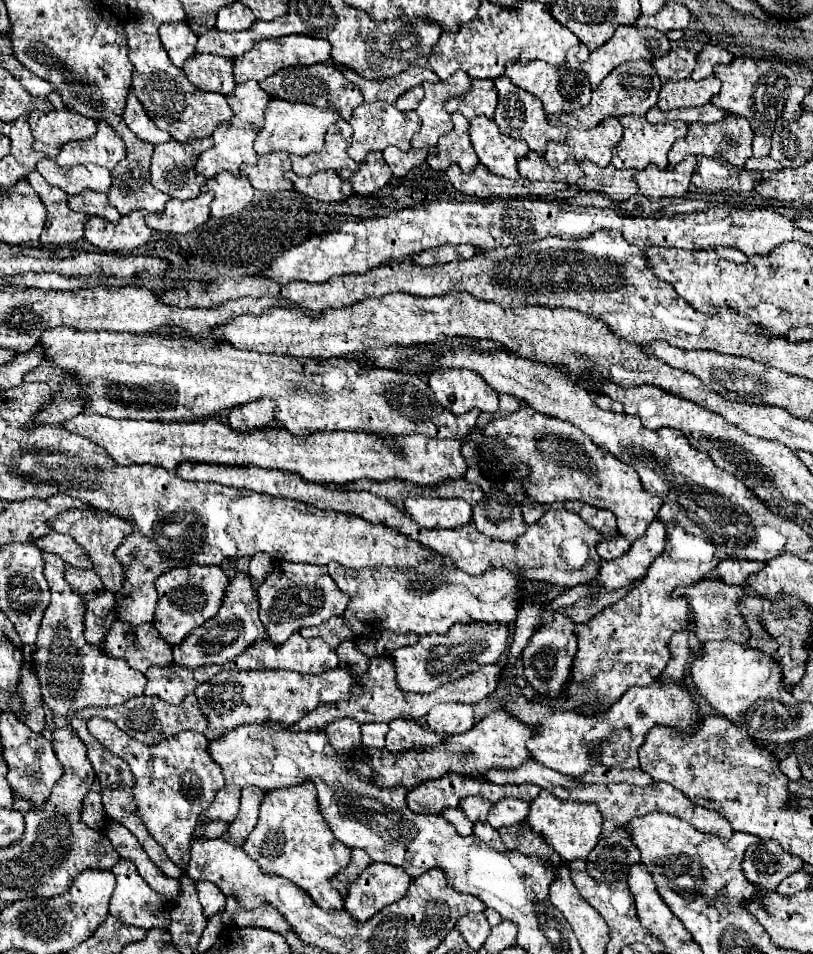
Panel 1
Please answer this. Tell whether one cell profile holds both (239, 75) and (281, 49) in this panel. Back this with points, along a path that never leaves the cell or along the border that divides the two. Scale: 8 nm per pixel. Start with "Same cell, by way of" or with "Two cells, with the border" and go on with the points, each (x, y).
Same cell, by way of (260, 66)

